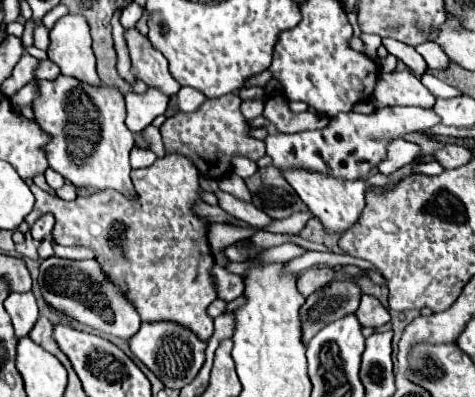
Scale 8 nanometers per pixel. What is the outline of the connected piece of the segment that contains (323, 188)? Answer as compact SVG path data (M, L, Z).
M414 160L389 176L377 172L371 177L359 179L359 181L343 181L343 179L335 179L335 177L321 177L319 173L309 173L309 171L301 171L301 169L285 171L283 177L297 191L297 195L307 205L307 209L321 221L325 233L327 235L337 235L337 233L345 233L347 229L351 229L359 221L359 217L365 209L365 195L363 195L365 189L370 186L383 186L396 181L408 175L417 165L418 163Z

